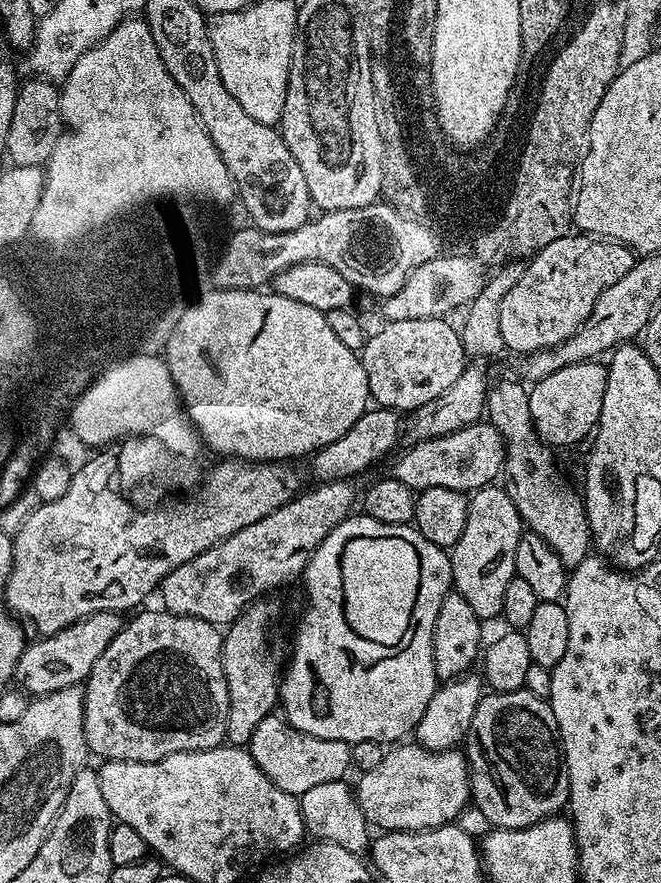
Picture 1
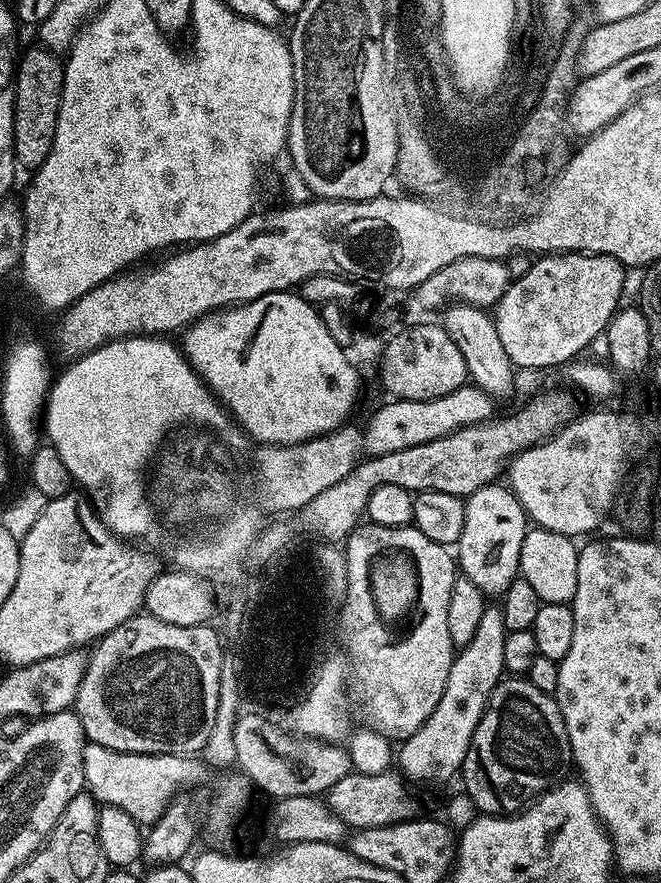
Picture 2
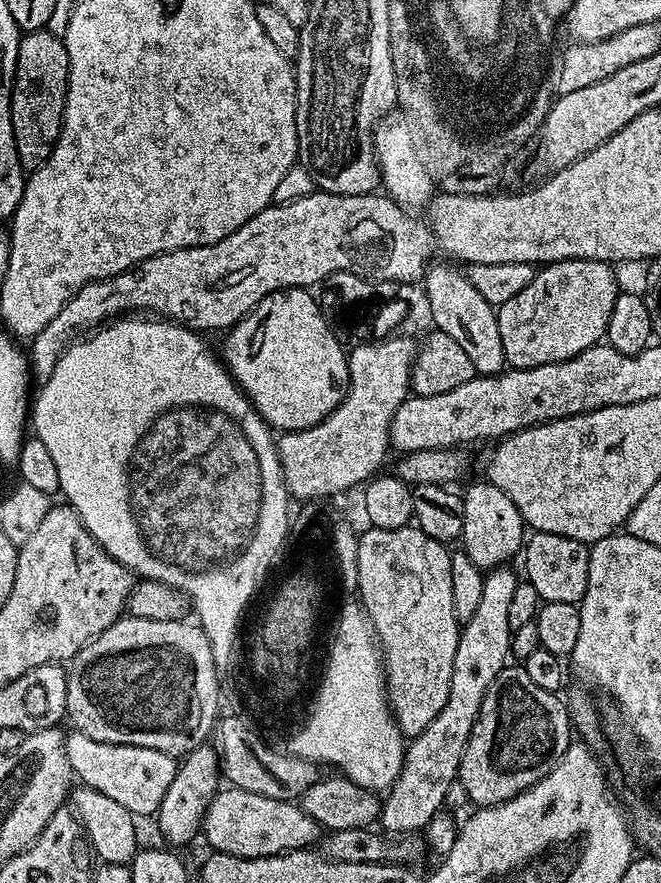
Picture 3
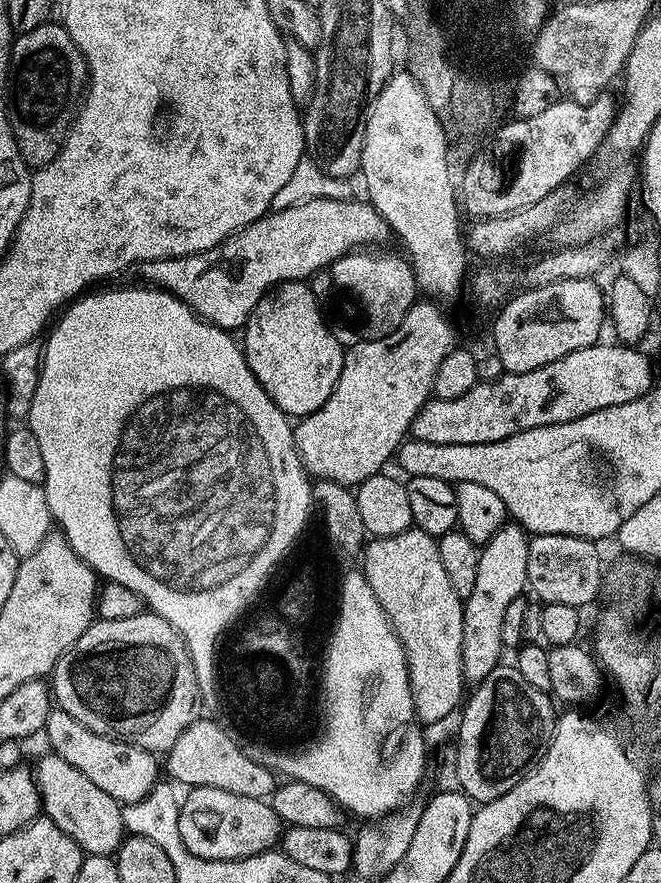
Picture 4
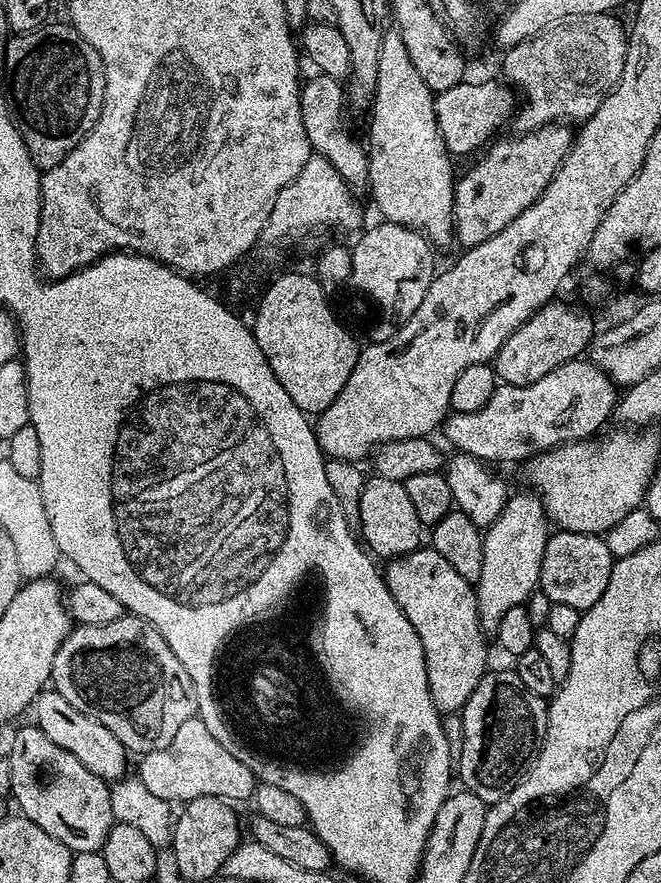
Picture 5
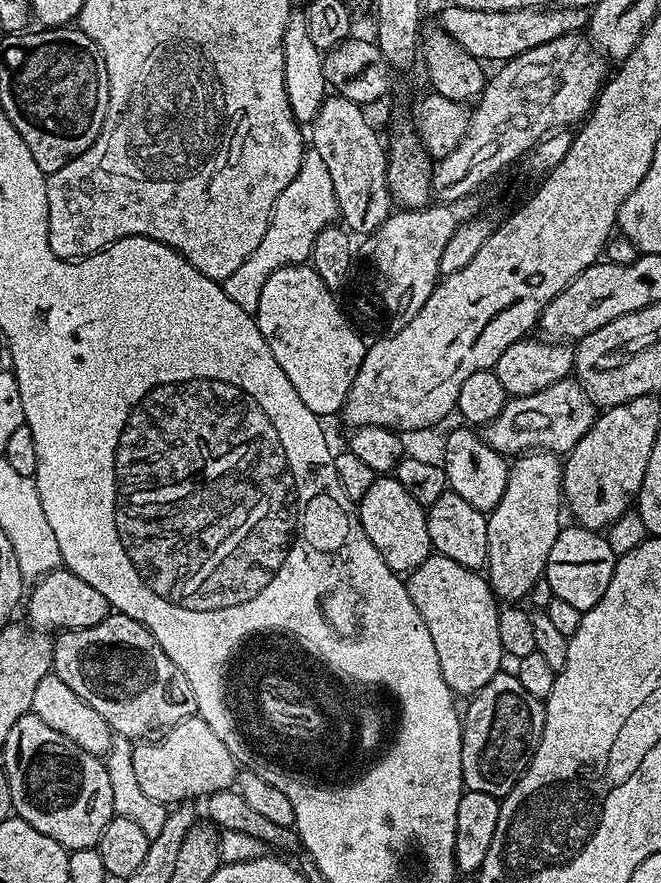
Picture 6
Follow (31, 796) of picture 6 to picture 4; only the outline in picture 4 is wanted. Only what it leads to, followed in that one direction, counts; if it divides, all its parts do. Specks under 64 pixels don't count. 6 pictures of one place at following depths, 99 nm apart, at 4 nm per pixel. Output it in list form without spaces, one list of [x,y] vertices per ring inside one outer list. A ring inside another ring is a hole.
[[[47,755],[34,764],[36,789],[40,792],[40,806],[43,815],[50,817],[54,826],[58,826],[58,830],[70,834],[70,838],[74,838],[74,842],[78,842],[78,846],[83,848],[87,855],[112,856],[119,849],[120,843],[126,835],[122,820],[122,806],[117,800],[110,798],[110,794],[106,794],[106,790],[94,786],[94,782],[90,782],[90,778],[86,778],[86,774],[82,774],[82,770],[70,766],[70,762],[66,762],[60,756]]]

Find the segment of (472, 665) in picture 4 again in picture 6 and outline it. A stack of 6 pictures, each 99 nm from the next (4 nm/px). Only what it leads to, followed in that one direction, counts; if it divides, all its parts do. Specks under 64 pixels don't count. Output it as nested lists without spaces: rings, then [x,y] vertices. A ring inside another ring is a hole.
[[[526,452],[511,461],[506,482],[506,494],[502,494],[502,502],[487,513],[488,518],[488,562],[486,579],[492,585],[492,591],[504,602],[520,602],[527,597],[534,582],[541,580],[546,566],[546,558],[550,558],[550,550],[554,546],[554,538],[558,538],[562,521],[562,460],[551,452]]]

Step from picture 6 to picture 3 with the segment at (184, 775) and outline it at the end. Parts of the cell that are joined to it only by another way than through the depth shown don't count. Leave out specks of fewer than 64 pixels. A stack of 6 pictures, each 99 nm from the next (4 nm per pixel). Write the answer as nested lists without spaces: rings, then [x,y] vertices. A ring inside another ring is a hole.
[[[221,715],[218,720],[218,736],[220,732],[220,744],[218,743],[219,757],[222,761],[222,772],[227,783],[233,788],[241,788],[254,794],[262,794],[266,798],[275,800],[291,800],[304,795],[304,791],[310,786],[314,786],[316,781],[321,779],[322,772],[311,760],[303,760],[300,756],[289,755],[284,750],[275,752],[268,744],[260,741],[260,736],[244,720],[239,720],[236,716]]]

